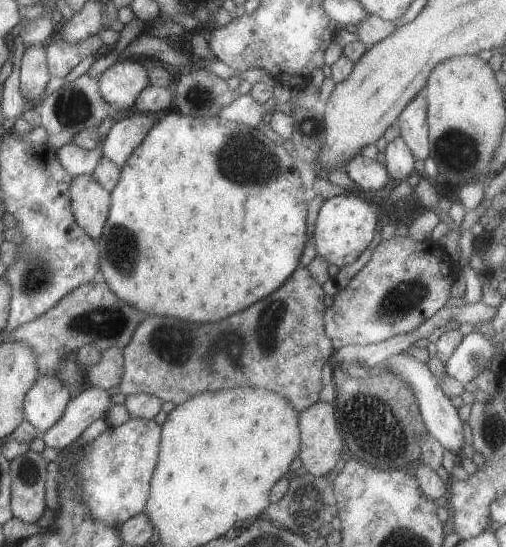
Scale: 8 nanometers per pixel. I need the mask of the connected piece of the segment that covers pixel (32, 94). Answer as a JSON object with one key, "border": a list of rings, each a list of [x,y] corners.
{"border":[[[33,44],[25,48],[19,60],[19,92],[27,102],[41,102],[48,81],[44,45]]]}

